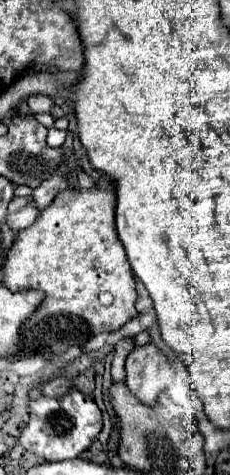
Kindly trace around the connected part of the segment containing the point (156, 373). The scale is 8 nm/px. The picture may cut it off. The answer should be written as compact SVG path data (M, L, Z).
M152 345L134 349L126 357L126 387L146 405L158 401L158 395L174 383L174 369L168 359Z

